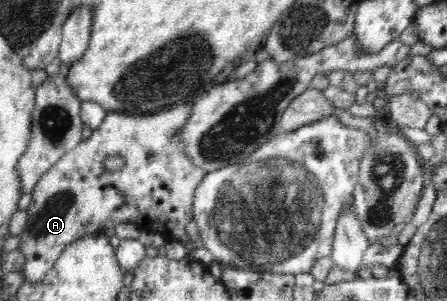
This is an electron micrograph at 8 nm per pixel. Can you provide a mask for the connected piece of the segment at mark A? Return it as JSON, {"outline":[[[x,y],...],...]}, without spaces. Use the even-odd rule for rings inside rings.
{"outline":[[[184,103],[184,105],[178,105],[174,109],[163,110],[154,114],[145,115],[124,115],[116,112],[108,112],[104,122],[100,124],[96,129],[92,130],[92,136],[88,137],[85,141],[82,141],[79,145],[76,145],[75,149],[68,151],[62,158],[60,158],[38,181],[34,186],[32,199],[30,206],[25,210],[28,212],[28,221],[23,232],[19,235],[21,244],[19,245],[22,255],[26,257],[24,266],[21,267],[21,273],[25,277],[26,282],[36,283],[39,282],[49,269],[56,263],[58,256],[64,251],[64,248],[74,241],[79,240],[83,236],[96,234],[102,232],[103,229],[109,227],[116,227],[124,223],[132,223],[141,232],[156,232],[164,236],[166,241],[176,240],[187,248],[190,236],[186,233],[186,225],[193,221],[194,215],[194,194],[198,184],[202,181],[202,178],[207,174],[200,169],[197,165],[192,163],[192,160],[186,156],[186,146],[182,144],[182,140],[178,138],[178,130],[184,127],[185,123],[193,115],[193,111],[190,111],[190,103]],[[112,155],[122,156],[124,158],[124,167],[118,169],[118,171],[106,171],[103,161]]]}

